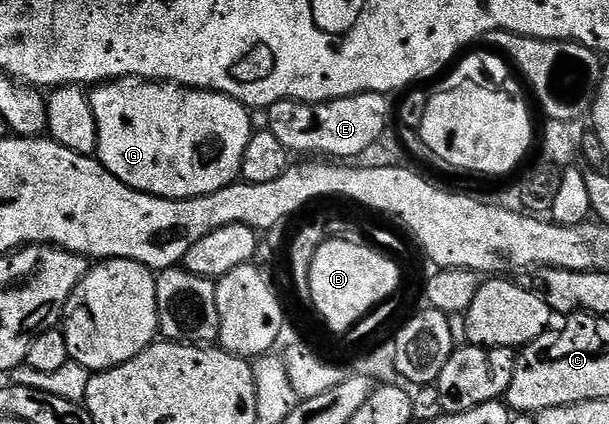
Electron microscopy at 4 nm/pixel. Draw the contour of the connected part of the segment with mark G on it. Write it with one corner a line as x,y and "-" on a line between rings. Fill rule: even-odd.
122,77
120,79
110,79
96,86
89,93
89,102
95,111
95,123
99,131
95,156
101,162
102,167
107,171
111,171
111,175
115,175
115,179
119,179
127,187
137,189
141,193
149,193
153,197
166,197
172,201
185,201
189,197
202,197
234,184
241,172
243,151
247,151
247,143
254,135
251,119
249,118
250,110
246,106
239,104
234,97
214,93
207,89
186,89
183,85
146,81
140,77

